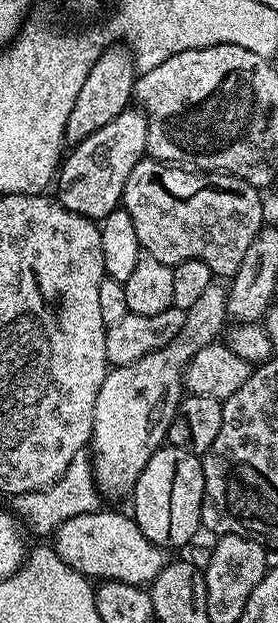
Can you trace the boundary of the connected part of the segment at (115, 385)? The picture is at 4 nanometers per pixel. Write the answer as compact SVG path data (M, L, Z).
M214 281L185 312L182 331L166 347L143 356L137 363L109 370L98 391L90 442L97 488L105 496L125 496L135 488L138 475L151 455L167 440L170 423L184 398L183 376L189 361L202 347L213 344L219 338L217 336L223 334L227 321L227 288Z

